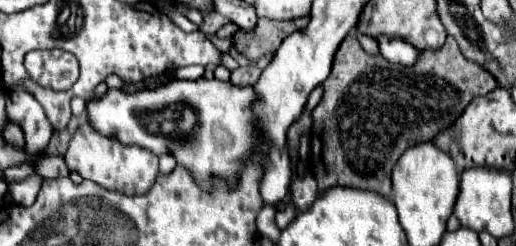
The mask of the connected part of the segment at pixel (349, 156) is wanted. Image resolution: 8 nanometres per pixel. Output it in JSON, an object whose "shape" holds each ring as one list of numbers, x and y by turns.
{"shape":[[349,34,349,36,341,42,341,46,339,46,339,50,337,50,337,54,335,54,335,60,333,60,333,68,331,68,329,78,323,82,323,98,321,98,321,102,319,102,319,104,313,108,313,112,311,112,311,116,313,116,313,128,311,128,309,138,311,138,313,142,311,142,311,152,309,152,309,166,311,166,311,170,315,172,313,176,315,176,315,180,317,180,317,188,319,188,321,192,325,192,327,188,333,188,333,186,349,186,349,188,359,188,359,190,371,190,371,192,377,192,377,194,381,194,381,196,385,196,385,198,391,198,389,172,391,172,393,164,397,162,397,156,401,156,401,152,405,152,405,148,413,146,413,142,415,142,415,144,429,142,439,130,447,128,453,120,457,120,457,116,467,108,467,104,469,104,475,96,487,94,489,90,495,90,495,88,497,88,497,82,493,82,493,76,491,76,489,72,481,70,479,64,475,64,475,62,463,58,461,52,459,52,457,42,455,42,451,36,447,36,447,42,445,42,443,48,433,50,433,52,431,52,431,50,421,52,417,64,411,66,411,68,407,68,407,66,401,66,401,64,393,64,393,62,385,60,383,56,369,56,369,54,361,48,357,36,355,36,355,34]]}

